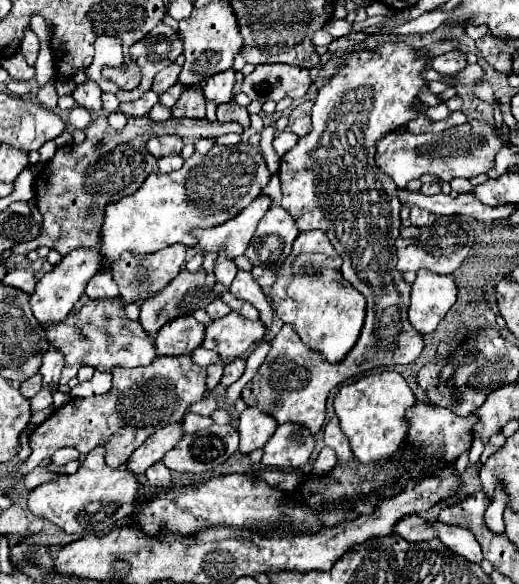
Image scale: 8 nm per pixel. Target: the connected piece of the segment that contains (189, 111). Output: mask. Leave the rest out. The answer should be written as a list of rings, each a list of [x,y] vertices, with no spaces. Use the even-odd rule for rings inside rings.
[[[186,89],[182,93],[182,97],[176,101],[176,105],[172,107],[172,113],[176,119],[180,117],[190,117],[190,119],[204,119],[206,117],[206,109],[204,109],[204,95],[200,91],[192,91]]]

